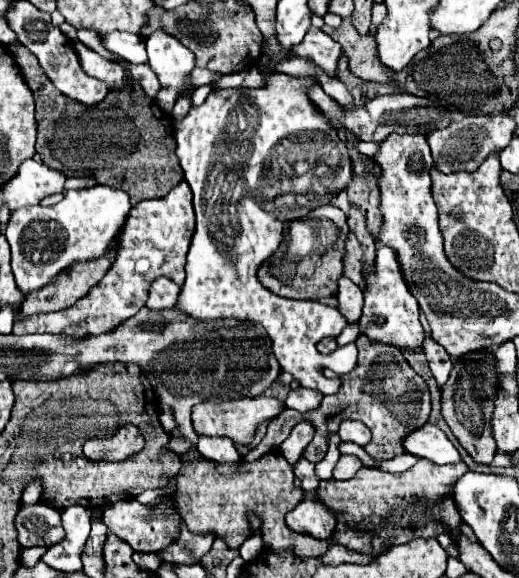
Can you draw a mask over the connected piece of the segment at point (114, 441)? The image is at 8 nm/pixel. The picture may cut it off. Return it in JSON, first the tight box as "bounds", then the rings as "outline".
{"bounds":[85,424,145,462],"outline":[[[123,424],[113,434],[107,434],[103,438],[89,438],[85,440],[85,456],[93,462],[97,460],[111,460],[121,462],[129,458],[131,454],[139,452],[143,448],[145,440],[135,424]]]}

